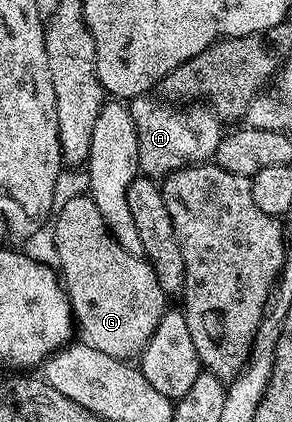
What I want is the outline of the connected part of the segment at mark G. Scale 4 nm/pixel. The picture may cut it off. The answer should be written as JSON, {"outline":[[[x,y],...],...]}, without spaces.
{"outline":[[[82,193],[82,195],[72,195],[64,204],[59,204],[58,210],[54,215],[54,245],[58,245],[58,275],[64,285],[64,292],[68,295],[68,304],[72,307],[72,314],[74,316],[75,326],[82,334],[83,342],[87,343],[89,347],[98,349],[102,353],[106,353],[110,357],[115,359],[122,359],[125,361],[131,360],[131,355],[134,357],[139,356],[144,347],[151,339],[151,335],[155,333],[155,329],[158,327],[158,323],[166,310],[166,296],[162,285],[158,285],[158,277],[154,273],[154,269],[148,264],[148,260],[138,257],[132,257],[129,253],[126,253],[125,249],[119,245],[115,237],[108,231],[107,223],[102,219],[102,214],[98,213],[98,207],[91,199],[88,193]]]}

